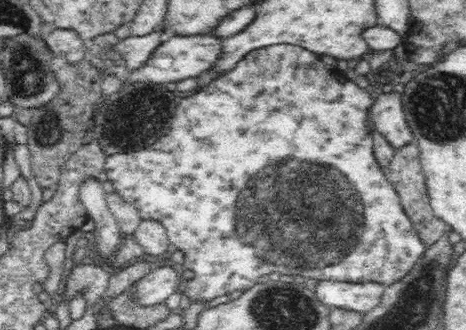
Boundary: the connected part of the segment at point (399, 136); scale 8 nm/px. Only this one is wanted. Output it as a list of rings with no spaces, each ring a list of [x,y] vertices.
[[[396,90],[381,93],[372,108],[372,116],[376,120],[376,130],[394,147],[400,149],[415,138],[405,116],[402,93]]]

